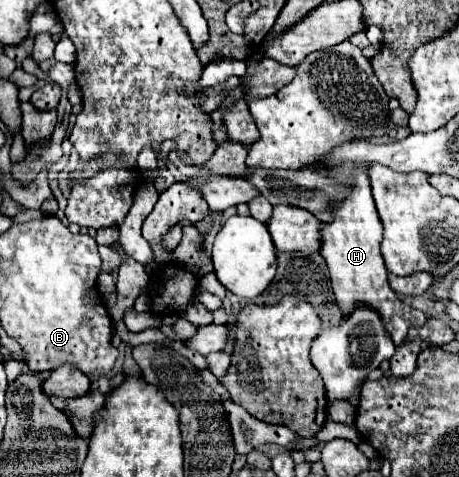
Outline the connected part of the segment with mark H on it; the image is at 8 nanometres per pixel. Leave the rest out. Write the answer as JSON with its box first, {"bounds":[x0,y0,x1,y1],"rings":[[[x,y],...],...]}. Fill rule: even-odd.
{"bounds":[321,170,427,346],"rings":[[[361,170],[353,172],[353,190],[345,202],[335,206],[333,216],[335,220],[331,224],[321,224],[321,236],[323,236],[321,256],[329,266],[331,286],[343,318],[349,316],[349,312],[353,312],[357,304],[365,304],[367,308],[377,308],[377,312],[381,312],[381,320],[385,320],[385,330],[389,332],[393,344],[399,346],[405,340],[409,328],[425,324],[427,316],[415,310],[413,306],[403,304],[399,296],[389,288],[387,268],[383,264],[383,256],[379,250],[383,238],[383,224],[379,220],[371,196],[369,178],[365,172]]]}

